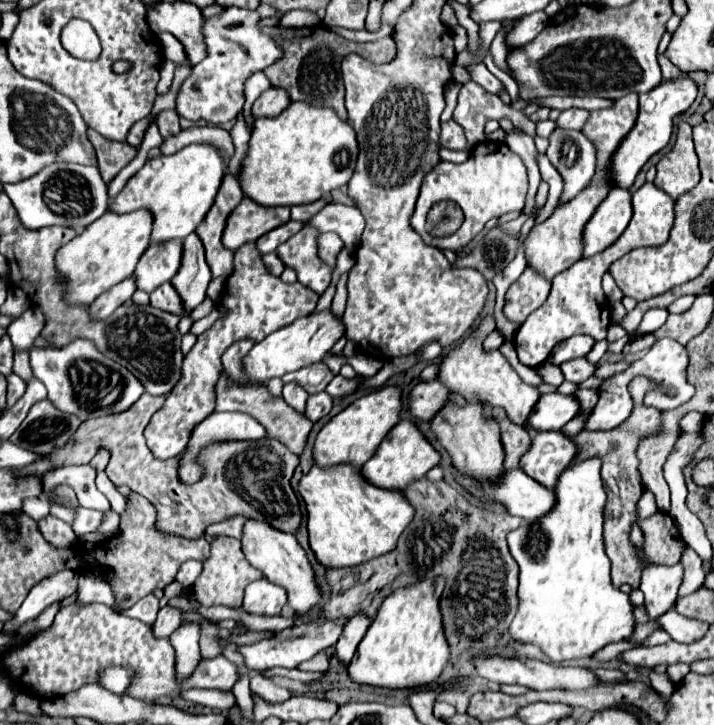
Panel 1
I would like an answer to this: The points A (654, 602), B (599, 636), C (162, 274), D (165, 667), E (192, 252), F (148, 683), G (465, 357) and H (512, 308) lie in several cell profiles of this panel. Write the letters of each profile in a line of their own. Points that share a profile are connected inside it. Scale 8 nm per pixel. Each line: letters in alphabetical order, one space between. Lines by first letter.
A
B
C
D F
E
G
H

